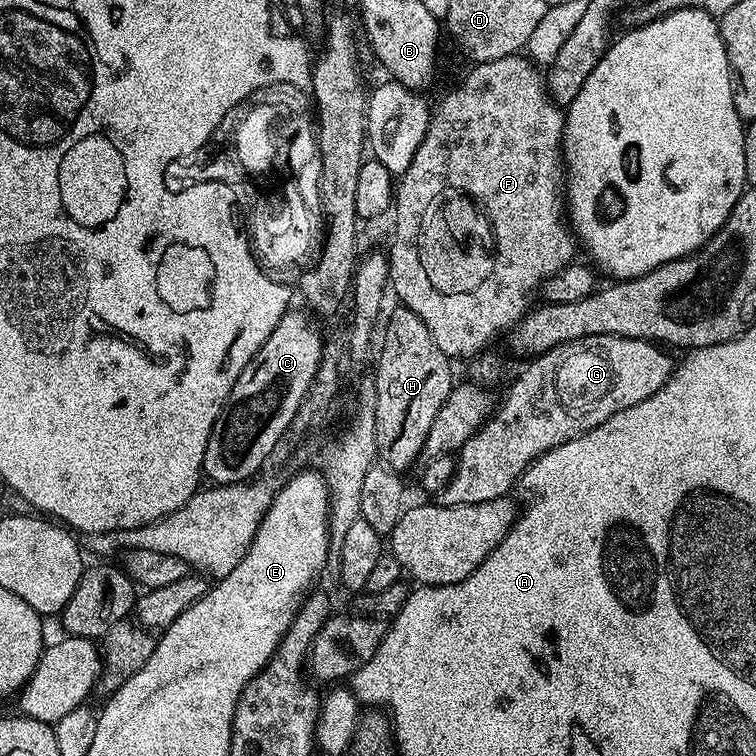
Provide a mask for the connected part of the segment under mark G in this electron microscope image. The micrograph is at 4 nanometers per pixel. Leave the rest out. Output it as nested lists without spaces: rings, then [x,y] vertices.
[[[587,336],[581,340],[574,342],[566,342],[554,346],[549,352],[529,359],[528,364],[516,376],[516,381],[508,388],[508,393],[504,396],[504,401],[499,401],[498,407],[493,411],[491,417],[486,423],[480,427],[477,432],[463,444],[458,453],[456,460],[456,472],[450,478],[447,486],[438,494],[439,503],[446,506],[458,506],[459,504],[477,504],[478,502],[490,502],[491,500],[499,500],[507,497],[508,492],[513,487],[517,487],[518,481],[524,475],[524,471],[530,467],[533,462],[542,454],[546,454],[552,448],[560,449],[566,442],[570,442],[574,438],[578,438],[582,434],[586,434],[590,430],[604,426],[608,419],[619,412],[627,412],[635,410],[638,402],[646,402],[646,398],[653,396],[658,390],[662,390],[664,383],[674,374],[674,360],[671,360],[664,352],[665,349],[659,343],[650,340],[635,340],[634,338],[626,338],[625,336]]]

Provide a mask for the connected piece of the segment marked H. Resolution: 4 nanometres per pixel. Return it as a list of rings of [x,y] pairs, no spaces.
[[[396,306],[396,309],[388,316],[388,325],[384,328],[384,345],[380,348],[380,361],[376,364],[374,379],[376,382],[376,451],[379,459],[394,471],[404,474],[415,462],[421,459],[426,442],[426,434],[430,434],[430,426],[442,410],[442,402],[450,394],[454,387],[452,380],[452,368],[450,358],[442,354],[438,342],[426,330],[426,322],[414,314],[414,310],[403,306]]]

